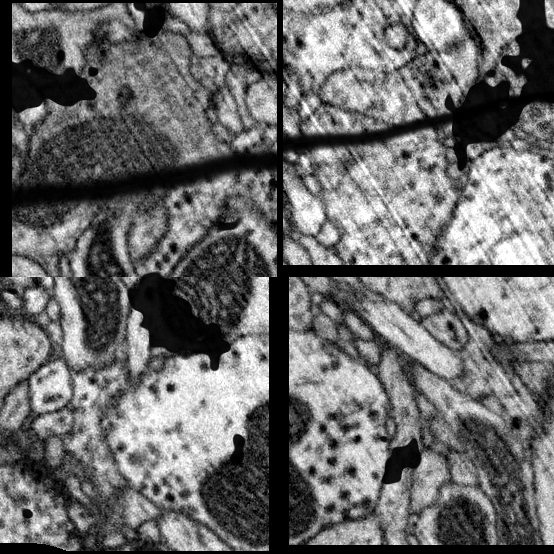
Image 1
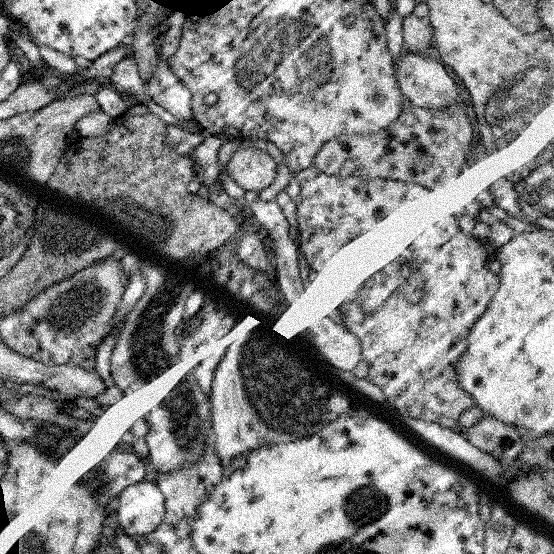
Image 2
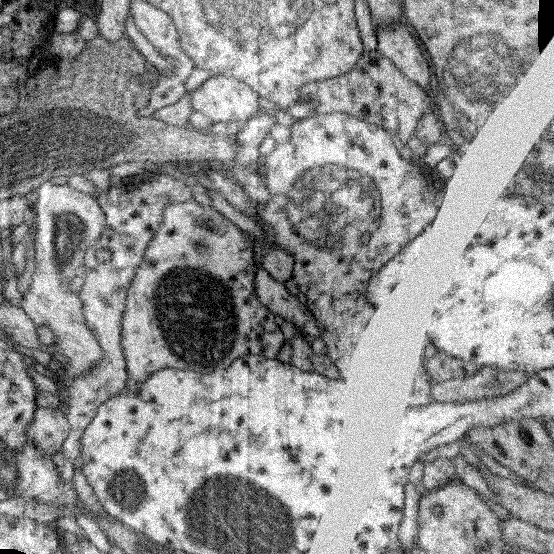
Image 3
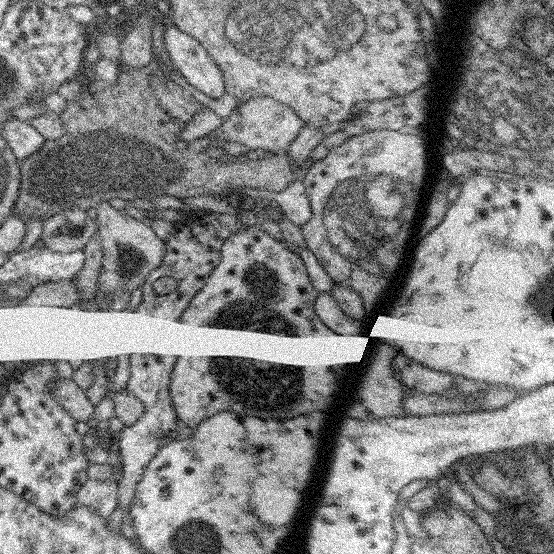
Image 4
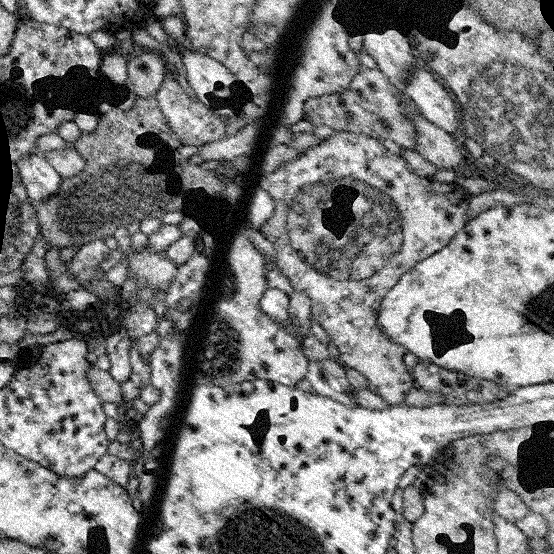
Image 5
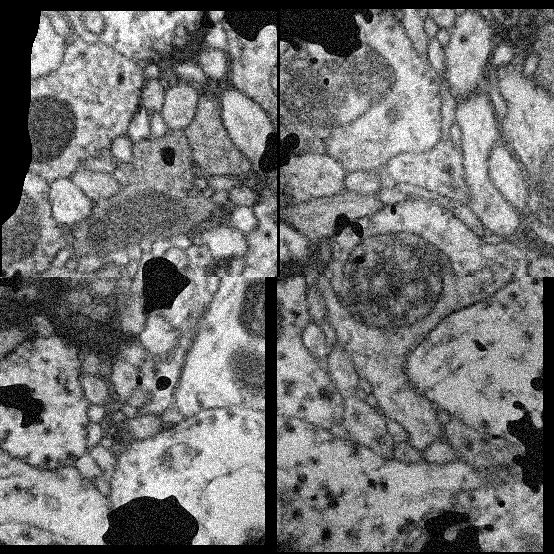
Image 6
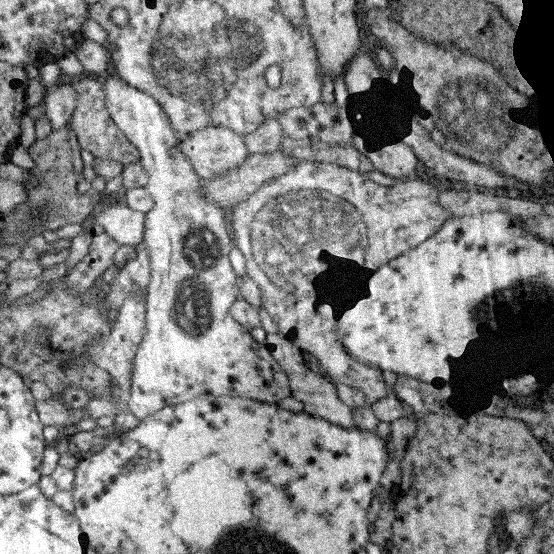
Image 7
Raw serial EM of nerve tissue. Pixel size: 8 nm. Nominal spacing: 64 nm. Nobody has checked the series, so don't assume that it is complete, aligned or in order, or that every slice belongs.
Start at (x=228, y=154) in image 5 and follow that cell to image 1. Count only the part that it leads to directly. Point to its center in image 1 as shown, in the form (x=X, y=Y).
(x=268, y=101)

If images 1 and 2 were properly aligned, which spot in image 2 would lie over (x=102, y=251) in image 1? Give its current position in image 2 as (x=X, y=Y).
(x=149, y=347)

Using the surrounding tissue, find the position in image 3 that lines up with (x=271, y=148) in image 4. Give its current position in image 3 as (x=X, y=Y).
(x=231, y=122)

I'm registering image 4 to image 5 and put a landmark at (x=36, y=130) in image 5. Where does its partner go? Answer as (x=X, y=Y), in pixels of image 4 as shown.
(x=25, y=102)

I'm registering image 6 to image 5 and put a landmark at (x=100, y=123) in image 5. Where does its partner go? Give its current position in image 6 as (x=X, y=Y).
(x=132, y=147)

